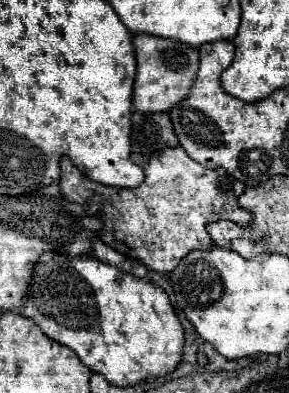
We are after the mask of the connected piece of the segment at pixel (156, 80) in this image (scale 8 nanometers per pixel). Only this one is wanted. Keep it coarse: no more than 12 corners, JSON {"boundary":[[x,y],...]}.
{"boundary":[[134,35],[138,113],[186,97],[198,49]]}

